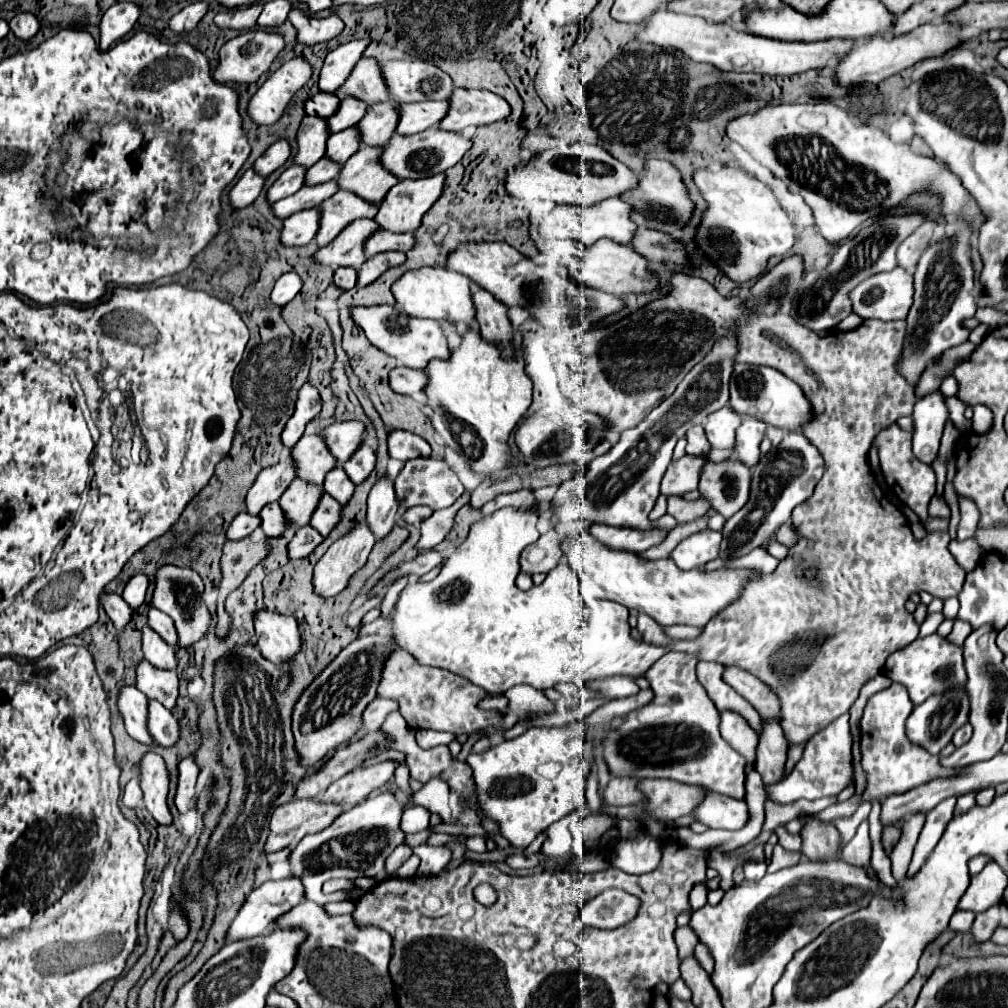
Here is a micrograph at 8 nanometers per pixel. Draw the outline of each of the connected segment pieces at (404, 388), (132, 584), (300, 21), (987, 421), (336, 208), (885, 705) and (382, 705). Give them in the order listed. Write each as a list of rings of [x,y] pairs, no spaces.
[[[393,368],[393,372],[389,372],[389,384],[395,392],[399,394],[417,394],[423,392],[423,386],[427,382],[425,372],[417,372],[411,368]]]
[[[135,574],[123,590],[123,600],[131,606],[131,608],[139,608],[143,604],[145,598],[145,590],[149,586],[149,578],[145,574]]]
[[[291,10],[289,20],[297,30],[297,42],[303,46],[315,46],[321,42],[329,42],[343,30],[343,22],[339,16],[329,16],[329,18],[313,18],[305,16],[301,10]]]
[[[975,406],[973,408],[973,430],[975,432],[985,432],[991,426],[991,410],[985,406]]]
[[[339,190],[329,200],[323,200],[319,204],[321,212],[321,228],[317,230],[317,236],[313,238],[315,244],[325,246],[329,244],[351,220],[355,218],[373,218],[379,206],[371,206],[353,192]]]
[[[893,684],[891,690],[881,690],[867,700],[867,706],[865,706],[865,712],[861,718],[861,752],[863,752],[863,768],[867,770],[867,790],[861,796],[861,800],[849,798],[847,802],[829,806],[827,810],[823,810],[819,814],[811,814],[809,818],[819,818],[825,822],[835,820],[835,818],[847,818],[857,810],[859,802],[863,802],[863,800],[901,794],[901,792],[907,792],[907,790],[921,786],[929,780],[953,776],[957,772],[957,770],[939,766],[937,756],[929,756],[929,752],[925,748],[907,740],[905,720],[911,714],[911,710],[913,710],[913,702],[909,700],[907,690],[899,684]]]
[[[375,698],[367,708],[365,708],[365,714],[361,714],[361,722],[363,722],[363,728],[367,728],[367,724],[371,724],[371,728],[379,730],[379,726],[383,724],[385,716],[389,712],[397,710],[397,704],[393,700],[387,700],[387,698]]]

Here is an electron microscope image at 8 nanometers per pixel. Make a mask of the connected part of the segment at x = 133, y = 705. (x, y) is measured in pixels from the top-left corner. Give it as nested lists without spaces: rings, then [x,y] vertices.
[[[123,686],[117,694],[117,708],[119,714],[123,716],[125,730],[139,742],[153,746],[153,740],[147,732],[147,696],[139,692],[135,686]]]

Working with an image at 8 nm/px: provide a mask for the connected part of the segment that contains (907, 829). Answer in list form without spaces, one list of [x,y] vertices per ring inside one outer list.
[[[921,812],[917,816],[911,816],[909,820],[903,822],[903,834],[901,834],[897,846],[889,854],[891,868],[893,868],[893,876],[897,880],[906,877],[913,850],[917,843],[919,832],[923,828],[923,824],[925,824],[925,814],[921,814]]]

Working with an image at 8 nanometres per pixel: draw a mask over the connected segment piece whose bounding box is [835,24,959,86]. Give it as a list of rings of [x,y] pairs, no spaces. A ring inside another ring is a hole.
[[[925,24],[921,28],[915,28],[909,34],[897,36],[897,38],[871,38],[869,42],[857,42],[853,46],[853,52],[845,56],[835,68],[835,82],[837,86],[855,86],[855,84],[865,84],[865,82],[881,82],[909,66],[913,66],[919,60],[931,58],[931,56],[941,56],[949,48],[955,48],[959,44],[959,28],[951,24]]]

